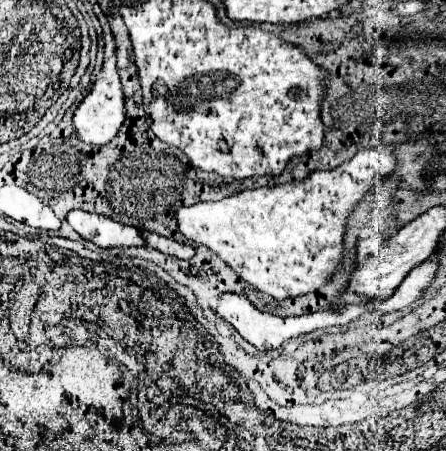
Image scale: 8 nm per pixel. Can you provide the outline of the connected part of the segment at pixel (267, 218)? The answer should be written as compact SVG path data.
M393 147L361 149L351 161L331 171L313 171L303 181L291 185L285 183L275 187L245 189L221 201L213 203L207 201L189 207L179 207L175 213L177 229L185 239L211 249L243 281L247 281L257 291L273 299L297 297L301 293L317 291L333 275L343 253L343 233L345 233L347 215L353 213L357 201L361 201L367 195L367 191L381 187L375 183L375 175L391 175L393 171L395 171Z

